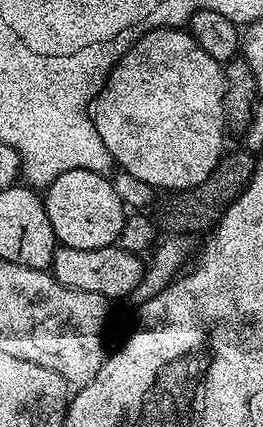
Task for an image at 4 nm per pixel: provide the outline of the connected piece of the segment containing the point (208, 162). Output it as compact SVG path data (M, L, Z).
M181 27L156 29L150 33L144 33L117 60L117 66L110 71L109 78L105 81L105 86L99 91L96 100L89 105L89 118L95 127L95 131L99 131L99 139L103 139L103 147L107 147L107 151L111 151L114 162L124 172L135 175L135 179L153 186L154 190L157 191L161 191L161 189L169 189L165 191L193 189L197 185L204 183L212 175L227 149L227 146L225 146L225 129L227 130L225 87L225 70L222 62L211 59L211 55L207 55L207 51L203 51L203 47L199 47L199 43L195 43L195 39L188 31Z

